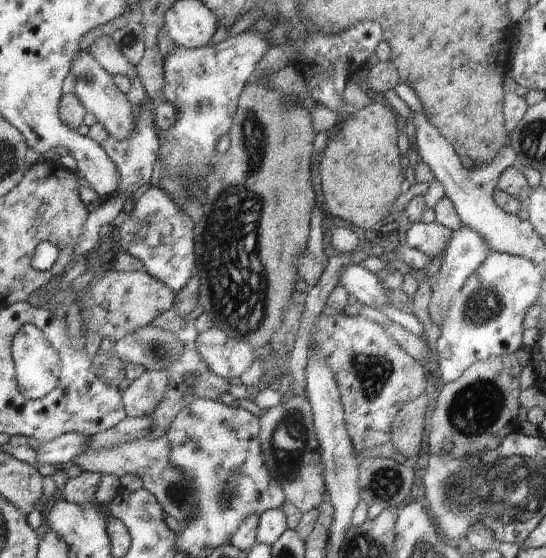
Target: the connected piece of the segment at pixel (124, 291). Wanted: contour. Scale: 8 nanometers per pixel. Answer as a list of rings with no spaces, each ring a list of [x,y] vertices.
[[[108,268],[91,283],[91,302],[83,307],[87,316],[84,330],[98,329],[102,338],[110,339],[114,344],[156,322],[176,305],[177,294],[152,274],[146,271],[118,272]]]

